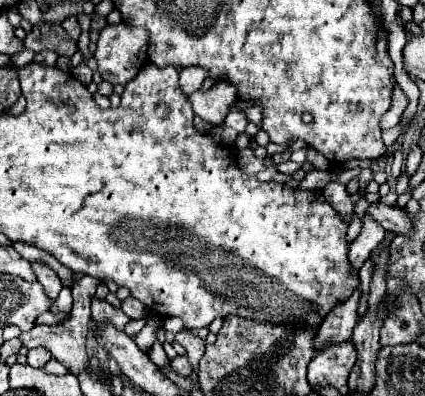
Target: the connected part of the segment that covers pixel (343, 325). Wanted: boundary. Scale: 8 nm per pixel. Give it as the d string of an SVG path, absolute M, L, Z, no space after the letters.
M354 289L354 293L342 305L336 305L326 315L326 321L322 323L322 327L314 339L314 349L324 349L328 339L332 339L332 343L342 343L342 341L350 339L350 333L358 319L356 309L358 309L360 295L362 295L362 291Z

